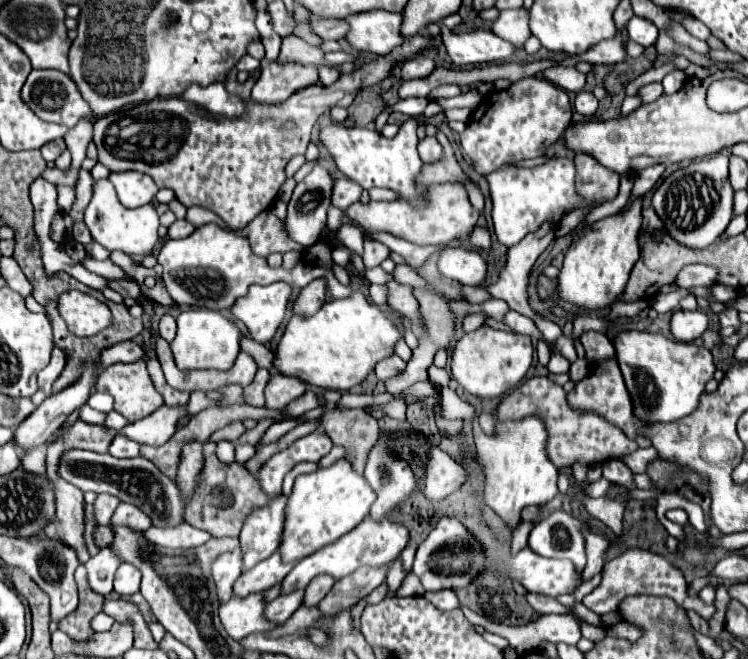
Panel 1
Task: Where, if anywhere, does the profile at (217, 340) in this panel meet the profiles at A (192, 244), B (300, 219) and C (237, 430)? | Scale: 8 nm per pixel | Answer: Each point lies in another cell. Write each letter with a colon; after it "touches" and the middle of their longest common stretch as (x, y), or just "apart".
A: touches (209, 309)
B: apart
C: apart

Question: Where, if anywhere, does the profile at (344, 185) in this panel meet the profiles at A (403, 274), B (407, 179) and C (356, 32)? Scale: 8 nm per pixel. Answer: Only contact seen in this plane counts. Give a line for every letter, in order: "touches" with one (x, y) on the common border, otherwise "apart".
A: apart
B: touches (353, 181)
C: apart

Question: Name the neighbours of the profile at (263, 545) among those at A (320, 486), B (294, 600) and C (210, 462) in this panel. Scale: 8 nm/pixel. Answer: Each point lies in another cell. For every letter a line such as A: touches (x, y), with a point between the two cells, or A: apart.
A: touches (283, 524)
B: apart
C: touches (251, 512)

